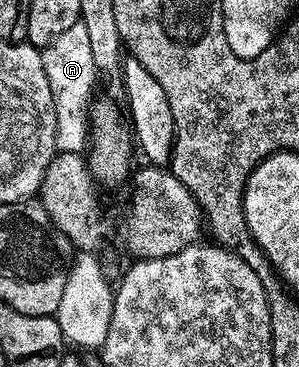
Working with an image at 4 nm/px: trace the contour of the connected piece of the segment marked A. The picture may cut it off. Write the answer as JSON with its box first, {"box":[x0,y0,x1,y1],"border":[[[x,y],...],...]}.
{"box":[41,20,99,154],"border":[[[81,20],[76,21],[68,31],[63,31],[63,35],[41,49],[41,58],[43,71],[47,71],[47,83],[51,83],[51,99],[55,103],[58,150],[62,153],[84,154],[91,141],[91,106],[95,100],[93,88],[99,82],[87,27],[83,27]]]}

